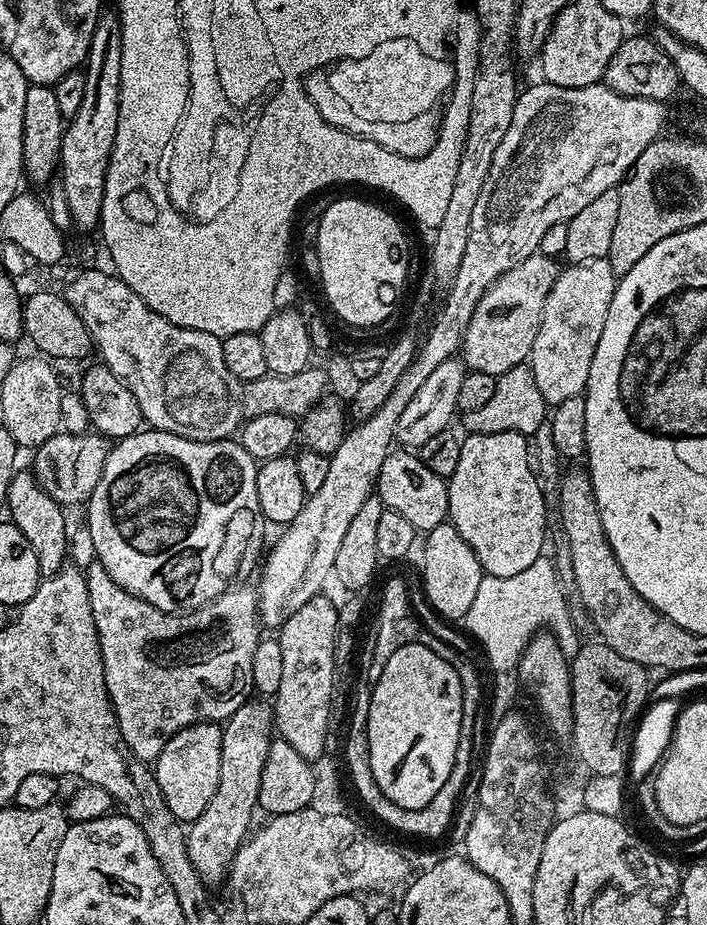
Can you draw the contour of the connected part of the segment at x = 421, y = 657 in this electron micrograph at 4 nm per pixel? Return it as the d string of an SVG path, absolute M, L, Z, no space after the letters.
M408 644L394 651L372 686L368 718L370 767L382 794L386 794L390 802L407 810L418 810L426 807L434 794L442 790L446 778L450 777L450 770L454 769L463 709L462 682L450 662L438 658L427 644Z

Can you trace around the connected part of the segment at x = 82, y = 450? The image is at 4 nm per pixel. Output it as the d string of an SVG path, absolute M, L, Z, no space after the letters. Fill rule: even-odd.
M61 430L41 448L35 449L36 481L46 490L46 494L50 494L50 498L56 500L57 504L83 505L94 494L94 486L98 486L98 478L102 478L102 470L106 466L109 451L109 441L95 431L88 430L88 433L84 433Z

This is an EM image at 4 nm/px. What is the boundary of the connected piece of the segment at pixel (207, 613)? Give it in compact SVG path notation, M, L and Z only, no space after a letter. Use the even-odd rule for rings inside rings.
M92 562L92 565L86 568L86 575L88 577L88 593L90 594L90 610L94 614L94 626L98 634L100 653L104 663L106 690L112 700L113 708L116 709L116 721L120 727L122 738L139 760L154 762L158 758L158 754L162 754L168 739L181 732L186 726L228 721L253 695L252 667L254 666L254 654L262 639L262 633L260 633L262 628L258 623L257 589L255 587L233 586L218 598L206 602L200 608L194 608L186 612L163 612L158 610L158 606L150 606L150 602L122 590L122 586L118 586L118 582L114 582L114 578L110 578L110 574L106 574L106 570L99 562Z

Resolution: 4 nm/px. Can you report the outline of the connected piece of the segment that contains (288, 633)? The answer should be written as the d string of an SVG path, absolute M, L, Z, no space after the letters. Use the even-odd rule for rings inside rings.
M314 596L291 614L278 629L282 648L282 682L278 685L272 704L274 728L279 739L290 742L290 746L294 746L294 750L298 750L298 754L302 754L302 758L309 762L316 762L328 744L328 723L332 720L332 691L336 688L336 632L340 628L340 614L337 605L332 605L325 596Z

